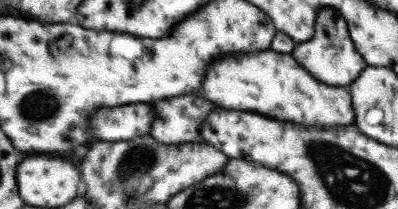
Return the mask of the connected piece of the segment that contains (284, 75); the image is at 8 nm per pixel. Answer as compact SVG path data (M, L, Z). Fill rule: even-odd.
M269 49L253 54L231 54L210 67L200 91L214 105L234 111L254 111L278 121L302 127L342 127L354 124L354 112L348 89L328 87L316 81L292 59Z

